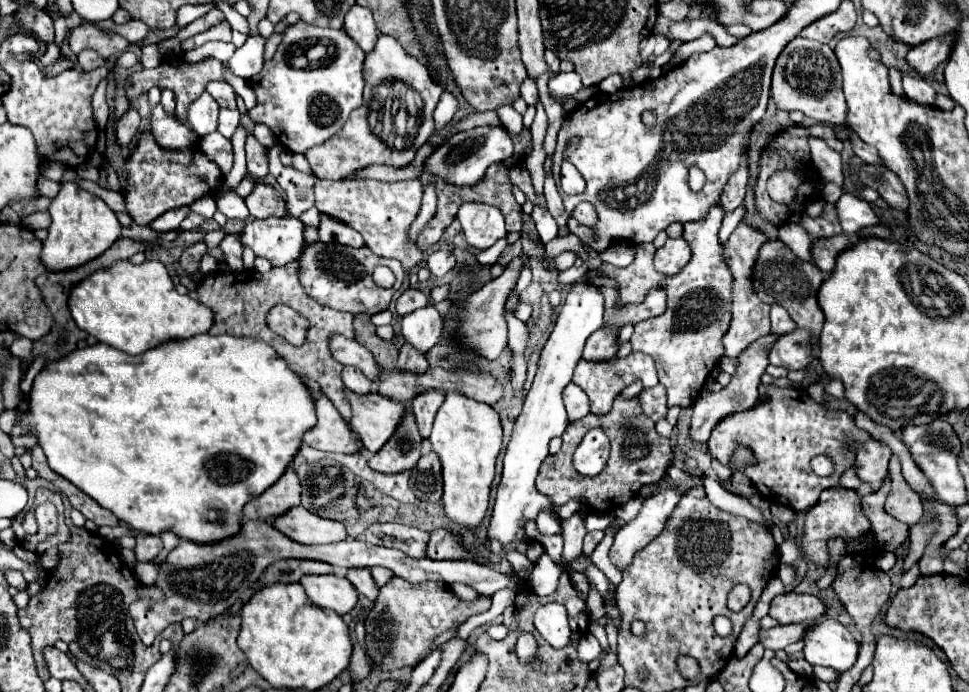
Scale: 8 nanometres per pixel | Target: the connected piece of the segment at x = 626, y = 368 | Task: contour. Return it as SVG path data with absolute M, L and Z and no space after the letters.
M631 352L629 356L625 358L617 358L617 360L599 360L599 362L589 362L589 360L579 360L577 368L575 368L575 374L573 374L573 382L577 386L581 386L585 390L585 394L589 396L591 400L591 414L595 416L605 416L609 410L611 410L611 404L613 404L613 398L623 390L627 388L633 380L641 378L643 380L643 386L645 388L651 388L655 386L659 380L657 380L657 370L655 370L655 362L649 354L643 354L643 352Z

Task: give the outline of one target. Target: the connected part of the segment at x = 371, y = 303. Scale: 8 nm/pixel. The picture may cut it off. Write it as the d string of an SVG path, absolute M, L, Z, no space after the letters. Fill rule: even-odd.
M317 242L313 246L307 244L303 250L303 256L299 258L299 264L301 264L299 278L307 294L311 294L323 306L329 306L341 312L351 312L351 314L361 314L361 312L377 314L387 310L393 294L401 288L405 278L405 272L397 260L379 258L369 248L343 248L343 246L323 244L323 242ZM375 266L389 266L395 272L397 282L391 290L379 288L373 282Z

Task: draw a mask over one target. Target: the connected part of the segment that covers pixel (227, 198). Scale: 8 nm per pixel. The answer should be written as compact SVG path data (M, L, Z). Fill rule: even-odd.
M225 192L217 198L217 210L223 212L227 218L241 218L245 220L249 216L245 200L241 196L237 196L235 192Z

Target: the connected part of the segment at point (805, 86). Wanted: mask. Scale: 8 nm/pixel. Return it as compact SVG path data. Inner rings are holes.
M795 38L791 40L785 50L779 54L775 70L773 70L773 84L771 84L775 104L785 110L799 110L805 116L813 118L821 124L831 126L847 126L847 104L841 90L841 72L835 52L827 44L817 44L815 40Z

